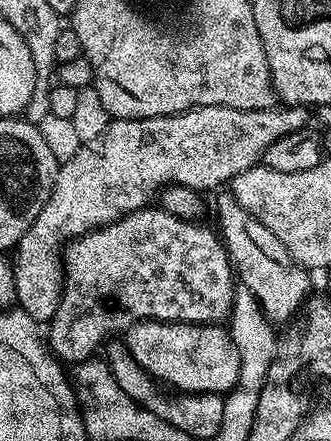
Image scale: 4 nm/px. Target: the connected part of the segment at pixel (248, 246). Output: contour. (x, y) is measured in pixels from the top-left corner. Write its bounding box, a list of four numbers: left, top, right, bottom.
[215,190,310,323]

